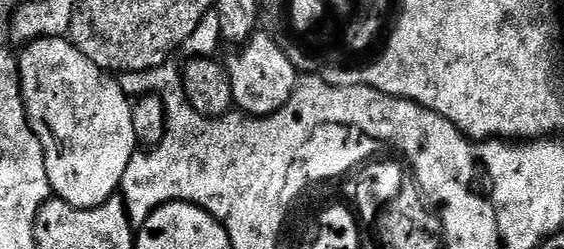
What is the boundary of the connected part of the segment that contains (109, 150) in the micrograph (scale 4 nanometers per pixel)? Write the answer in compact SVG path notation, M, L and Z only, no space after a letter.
M68 37L36 38L35 41L28 43L22 50L25 51L20 51L19 54L21 91L25 97L25 111L29 117L31 128L35 132L35 136L39 136L39 144L43 144L50 191L52 191L56 197L63 199L64 202L71 204L75 208L95 208L99 204L103 204L109 198L114 197L114 195L120 191L123 172L127 172L127 164L131 164L131 156L138 153L139 150L139 143L135 136L131 98L128 98L128 96L125 95L124 88L116 82L118 79L114 77L112 73L100 70L95 63L91 60L87 60L87 56L83 56L83 52L79 52L79 48L74 46Z

